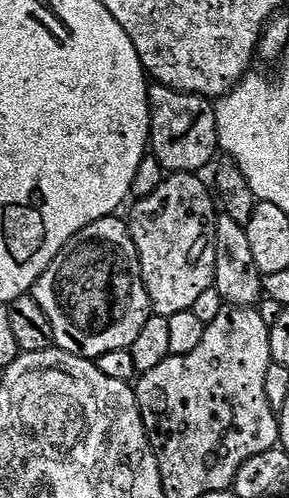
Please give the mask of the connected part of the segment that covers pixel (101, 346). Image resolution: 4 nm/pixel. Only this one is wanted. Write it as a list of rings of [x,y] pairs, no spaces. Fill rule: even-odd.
[[[108,218],[100,220],[97,225],[98,231],[103,231],[104,238],[107,239],[109,243],[115,244],[112,248],[72,247],[70,251],[60,256],[55,263],[50,264],[49,267],[47,267],[45,274],[38,282],[36,282],[33,289],[33,299],[36,305],[43,311],[43,313],[45,313],[47,321],[51,323],[51,334],[53,337],[54,347],[56,349],[59,347],[61,351],[68,352],[71,356],[84,356],[85,359],[91,360],[91,362],[98,361],[99,357],[109,354],[110,352],[128,351],[137,342],[137,338],[141,334],[141,330],[145,326],[145,322],[153,315],[151,311],[151,299],[147,293],[147,285],[143,282],[143,271],[139,265],[139,251],[135,249],[135,243],[131,241],[128,225],[126,223],[118,224],[117,221],[118,219]]]

